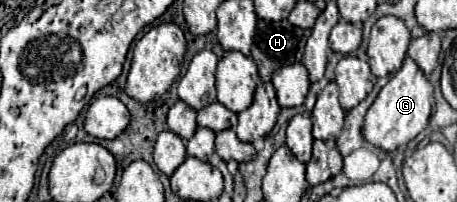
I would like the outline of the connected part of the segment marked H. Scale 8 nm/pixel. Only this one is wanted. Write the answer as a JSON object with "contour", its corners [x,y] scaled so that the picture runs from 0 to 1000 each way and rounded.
{"contour":[[[632,99],[615,109],[562,109],[562,168],[549,238],[554,297],[562,297],[567,376],[575,406],[593,406],[593,366],[624,327],[654,307],[667,257],[667,208],[681,149],[650,139]]]}

